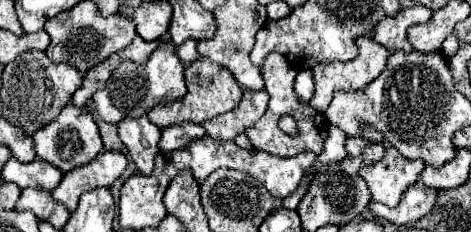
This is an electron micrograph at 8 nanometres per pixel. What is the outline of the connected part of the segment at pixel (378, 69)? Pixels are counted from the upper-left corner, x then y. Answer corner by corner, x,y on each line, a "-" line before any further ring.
370,35
358,37
358,39
356,39
356,45
358,45
358,55
356,55
352,61
348,61
348,63
332,61
332,63
320,63
320,65
314,65
314,67
312,67
316,91
314,91
314,97
310,99
310,105
312,105
316,111
324,113
326,107
330,105
330,101
332,101
332,97
334,97
336,91
356,91
356,89
364,89
370,81
374,81
374,79
382,73
390,51
384,49
384,45
372,41

